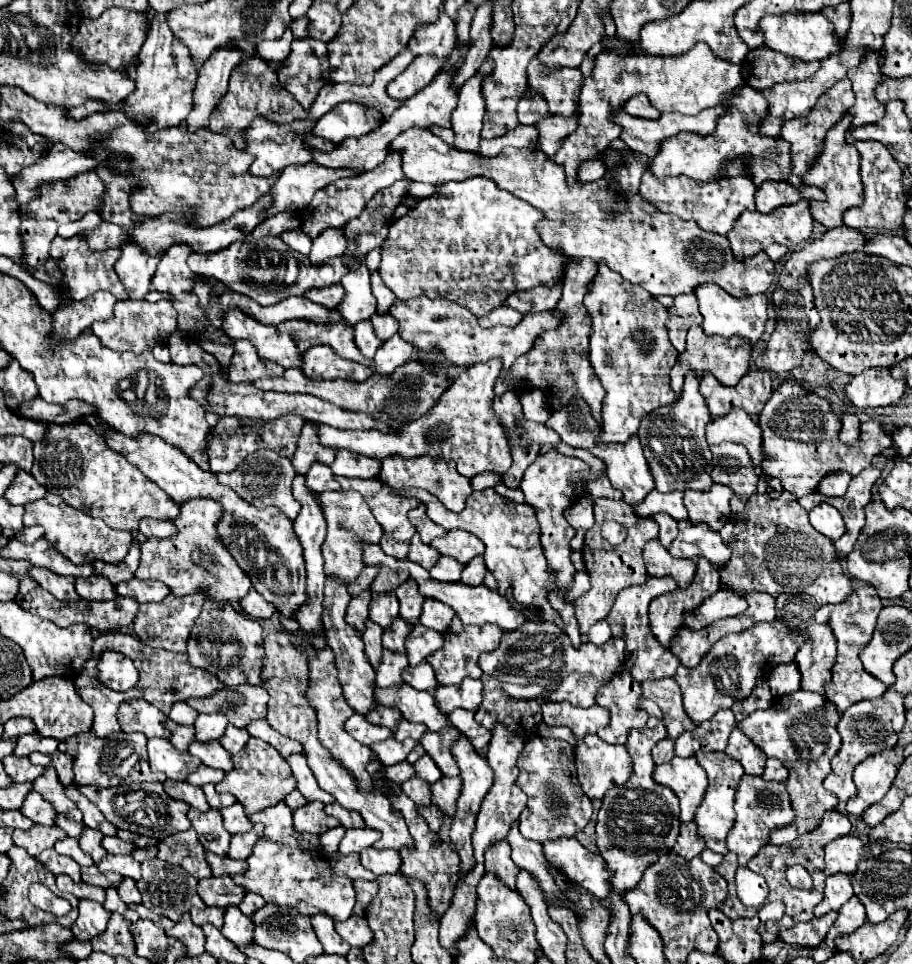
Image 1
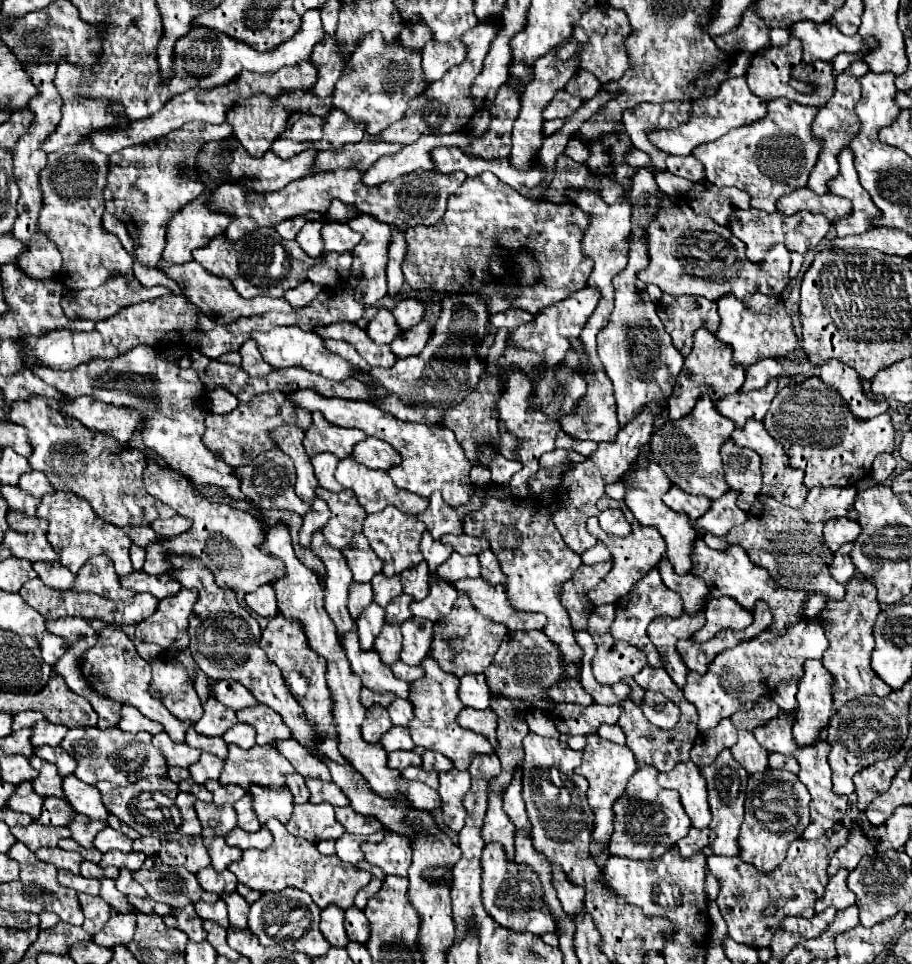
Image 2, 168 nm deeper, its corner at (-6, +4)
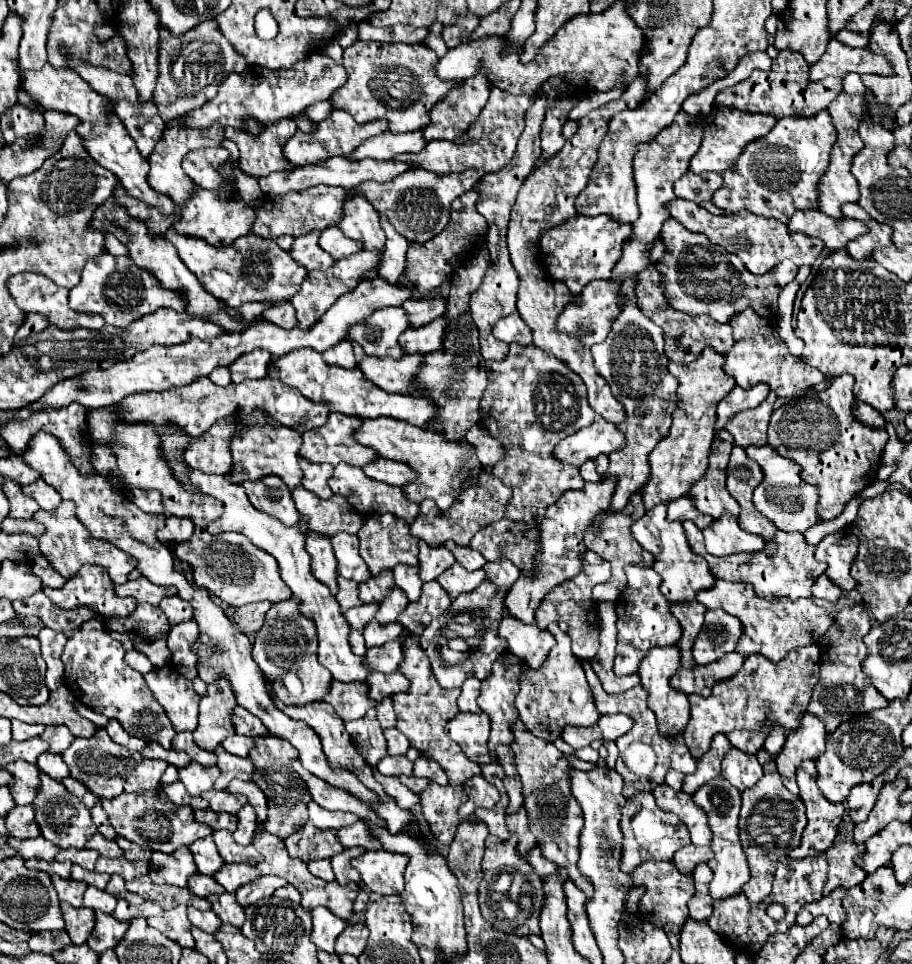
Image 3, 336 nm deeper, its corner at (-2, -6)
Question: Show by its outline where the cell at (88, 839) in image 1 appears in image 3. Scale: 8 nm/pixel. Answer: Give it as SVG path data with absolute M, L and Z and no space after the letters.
M40 773L38 795L36 795L32 805L34 805L34 811L36 811L36 823L40 827L40 835L44 839L52 841L54 845L58 845L60 849L68 849L68 847L84 849L86 841L96 831L96 825L90 817L90 811L84 807L84 803L76 795L72 795L60 781L54 781L44 773Z

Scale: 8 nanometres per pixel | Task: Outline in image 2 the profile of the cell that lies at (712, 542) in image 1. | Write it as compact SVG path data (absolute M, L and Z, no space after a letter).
M698 535L690 557L692 557L692 573L700 575L706 581L712 597L724 597L724 595L732 597L748 611L754 611L756 599L764 599L774 615L774 621L770 625L772 633L784 633L786 625L804 619L800 609L806 599L806 593L780 587L776 581L772 581L772 577L766 573L766 569L758 569L758 567L754 567L754 563L750 563L750 559L746 557L746 551L740 545L730 545L724 551L716 551L704 543L702 535Z

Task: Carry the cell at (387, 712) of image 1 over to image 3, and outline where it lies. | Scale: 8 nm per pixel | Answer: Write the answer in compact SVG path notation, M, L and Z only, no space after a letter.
M336 679L330 681L330 691L326 693L324 701L330 703L338 711L338 717L344 719L344 721L358 719L368 709L378 705L376 701L372 701L368 697L366 683L362 683L362 681L342 683L342 681L336 681Z

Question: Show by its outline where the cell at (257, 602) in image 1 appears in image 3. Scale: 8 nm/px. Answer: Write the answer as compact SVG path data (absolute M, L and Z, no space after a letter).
M250 603L250 605L238 607L234 613L234 623L246 635L256 633L258 627L262 627L262 623L264 623L264 615L270 609L270 605L272 603Z

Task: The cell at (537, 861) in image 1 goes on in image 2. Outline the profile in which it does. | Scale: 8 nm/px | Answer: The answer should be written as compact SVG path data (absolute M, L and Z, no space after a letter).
M518 769L518 777L514 777L514 781L510 783L510 789L506 789L506 797L504 797L504 811L510 817L512 825L516 827L516 831L524 831L528 837L532 837L532 825L528 821L526 809L524 809L524 801L520 795L522 789L522 771Z

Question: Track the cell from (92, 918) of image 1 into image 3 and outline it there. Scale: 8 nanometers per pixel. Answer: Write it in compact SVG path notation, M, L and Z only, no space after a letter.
M60 903L62 919L66 923L66 933L70 935L72 943L82 945L90 937L90 931L94 931L94 911L86 907L70 907L68 903Z

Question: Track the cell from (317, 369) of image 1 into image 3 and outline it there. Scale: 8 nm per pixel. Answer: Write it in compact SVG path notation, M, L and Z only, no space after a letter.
M344 339L342 343L326 349L322 353L322 359L330 365L338 365L338 367L346 367L346 369L352 369L356 365L354 353L352 353L352 343L348 339Z

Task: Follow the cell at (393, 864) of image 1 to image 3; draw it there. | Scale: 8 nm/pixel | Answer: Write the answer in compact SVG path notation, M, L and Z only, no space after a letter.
M366 851L364 855L350 861L360 873L362 883L378 895L400 895L404 887L404 869L408 857L390 851Z

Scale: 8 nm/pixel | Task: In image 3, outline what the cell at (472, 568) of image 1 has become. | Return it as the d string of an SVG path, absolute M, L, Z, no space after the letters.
M498 559L494 563L486 563L484 571L488 581L498 583L498 587L506 587L506 589L510 589L520 575L520 569L510 559Z

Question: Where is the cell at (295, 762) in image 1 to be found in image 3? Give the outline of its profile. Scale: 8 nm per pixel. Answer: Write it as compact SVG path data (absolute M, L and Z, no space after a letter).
M314 801L310 803L310 821L318 827L318 829L340 829L340 827L348 827L354 821L358 821L358 817L354 813L348 813L348 821L344 819L344 813L338 811L322 811L322 807L318 807Z

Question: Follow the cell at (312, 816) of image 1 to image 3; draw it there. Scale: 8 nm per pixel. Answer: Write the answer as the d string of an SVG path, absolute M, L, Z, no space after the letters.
M306 823L302 829L284 839L290 857L298 857L304 863L316 859L330 859L344 851L336 839L336 831L318 831L312 823Z

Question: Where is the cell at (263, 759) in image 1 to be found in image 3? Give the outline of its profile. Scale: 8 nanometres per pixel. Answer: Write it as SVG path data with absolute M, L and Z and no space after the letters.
M218 747L214 753L216 753L216 759L218 759L216 765L218 765L218 769L220 769L220 777L216 779L214 789L224 791L232 779L246 779L246 781L250 781L252 763L250 763L248 757L246 757L246 759L234 757L234 755L230 755L228 751L224 751L222 747Z

